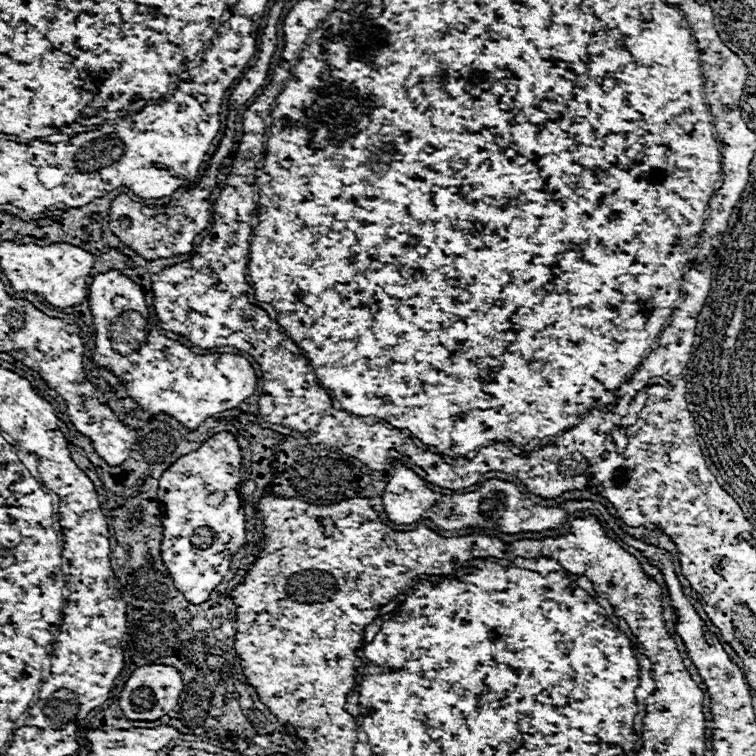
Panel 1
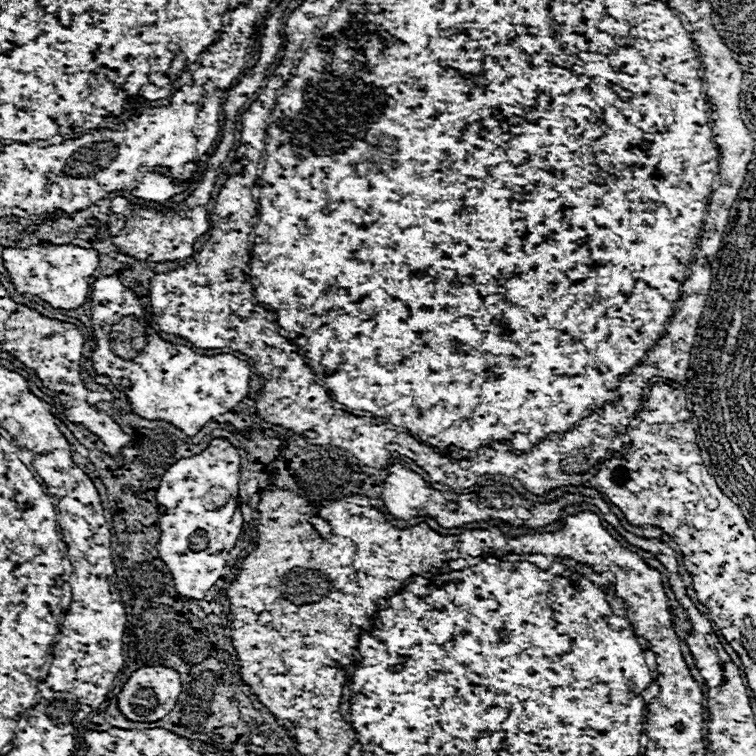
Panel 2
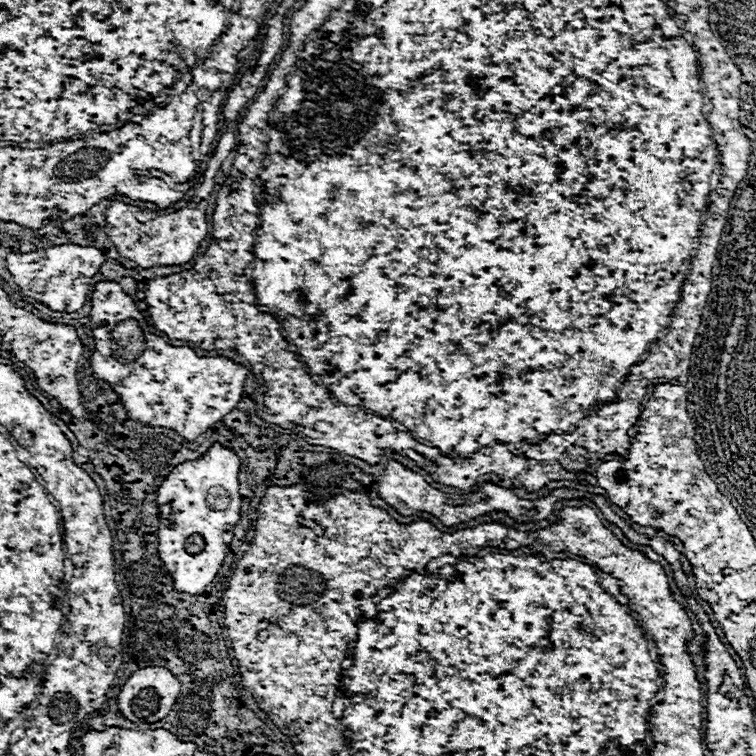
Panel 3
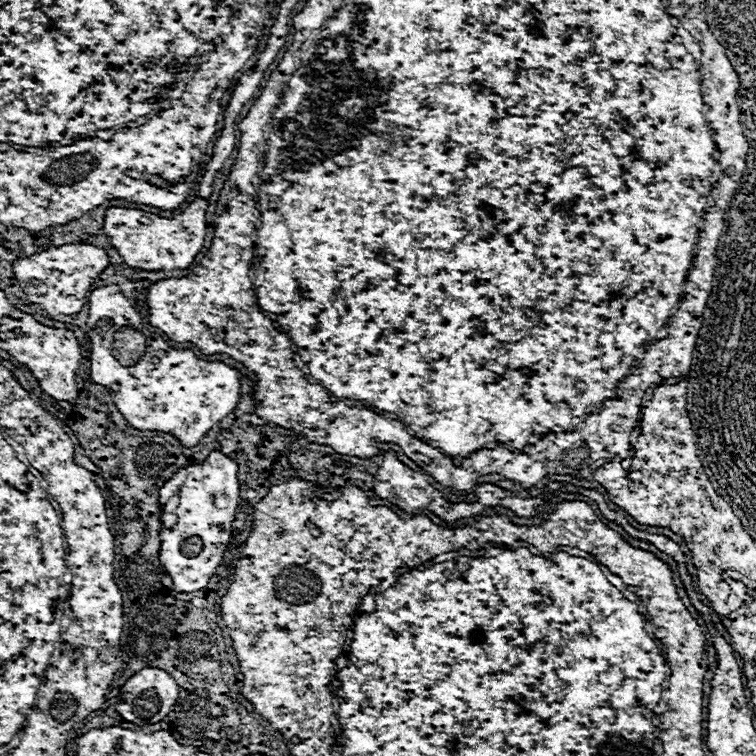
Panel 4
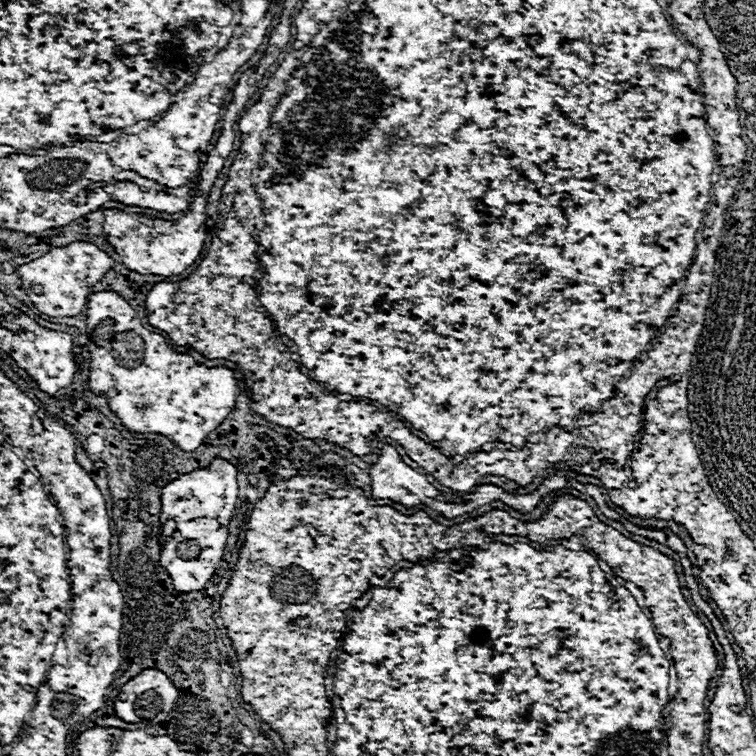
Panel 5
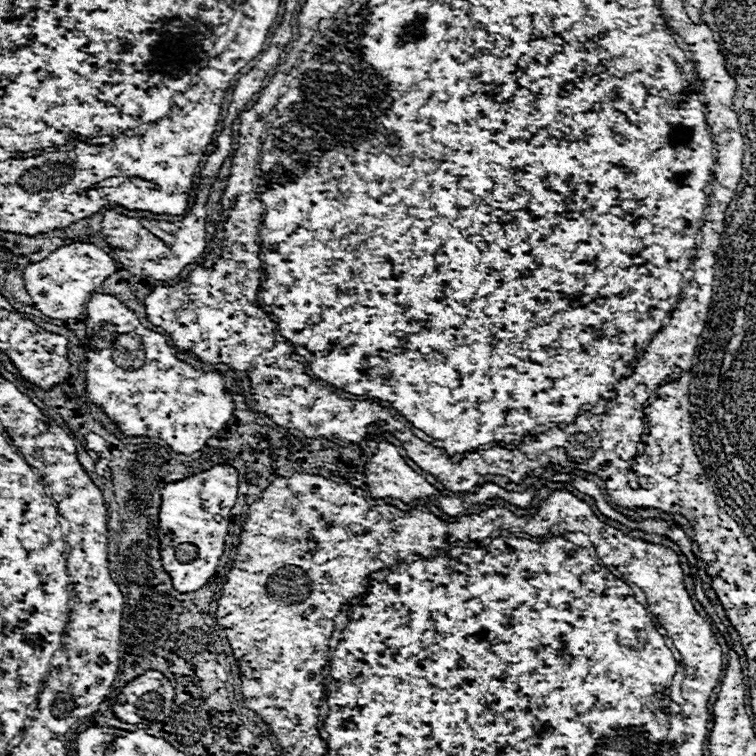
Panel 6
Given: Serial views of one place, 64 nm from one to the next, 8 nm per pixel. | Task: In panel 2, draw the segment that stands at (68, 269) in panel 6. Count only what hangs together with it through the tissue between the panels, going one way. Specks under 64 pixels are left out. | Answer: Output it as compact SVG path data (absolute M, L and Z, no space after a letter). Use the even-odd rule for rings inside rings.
M30 246L30 248L4 248L2 250L4 268L22 294L34 294L52 304L52 308L74 310L88 300L90 276L98 268L96 250L86 250L80 246Z

